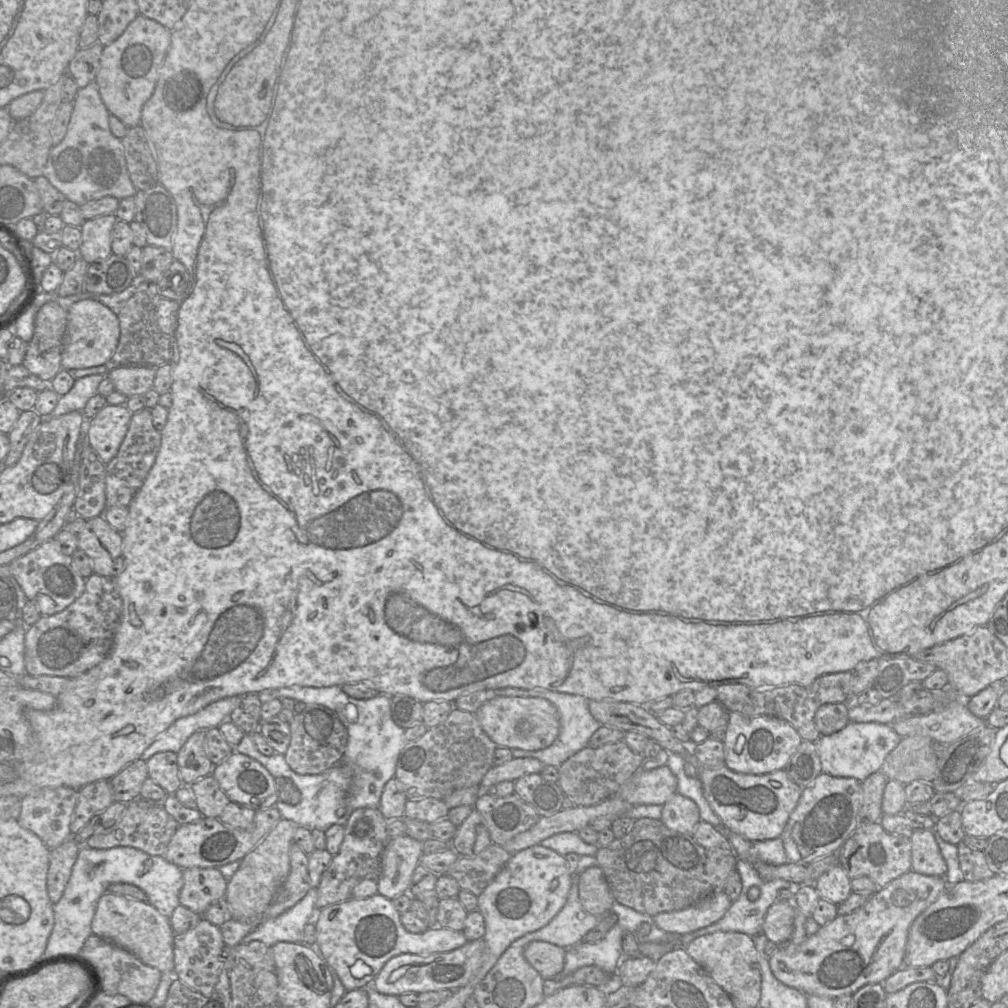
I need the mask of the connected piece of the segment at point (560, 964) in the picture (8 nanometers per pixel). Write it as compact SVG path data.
M532 941L525 950L526 961L544 980L557 976L564 967L566 949L545 941Z

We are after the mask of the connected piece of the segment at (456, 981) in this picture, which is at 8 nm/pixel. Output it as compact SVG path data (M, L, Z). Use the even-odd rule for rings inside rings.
M483 939L468 941L450 952L432 954L404 953L389 959L371 986L381 994L400 996L404 993L419 994L427 991L456 990L463 987L483 962L486 944Z

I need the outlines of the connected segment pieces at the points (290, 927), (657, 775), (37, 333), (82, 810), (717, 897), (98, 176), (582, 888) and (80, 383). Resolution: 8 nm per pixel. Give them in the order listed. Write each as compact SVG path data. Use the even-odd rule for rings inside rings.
M311 887L298 903L281 915L262 921L241 943L260 941L269 947L278 942L303 943L304 927L313 922L317 913L316 898L317 889Z
M666 765L649 771L640 769L620 788L618 796L633 806L663 806L677 793L677 785L676 776Z
M54 301L44 304L36 315L34 334L22 365L45 382L50 382L62 369L66 327L67 311Z
M100 780L79 789L70 823L71 836L82 830L94 815L108 808L113 802L113 791L109 780Z
M724 891L715 892L686 909L657 914L653 917L653 922L669 934L684 935L720 920L730 908L731 903Z
M95 81L79 88L73 102L74 108L63 140L52 147L44 170L44 176L66 199L78 206L105 196L118 200L133 196L137 189L133 185L126 167L124 147L121 140L113 135L109 126L110 112L103 103Z
M598 865L587 868L580 875L578 888L583 908L592 915L609 912L616 901Z
M92 374L76 379L73 387L66 394L59 397L53 411L42 417L51 419L72 411L83 411L87 401L97 393L98 385L104 377L105 375L102 374Z

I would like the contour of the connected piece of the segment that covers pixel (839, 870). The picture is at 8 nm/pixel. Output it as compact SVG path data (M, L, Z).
M839 864L824 872L814 882L814 886L820 898L836 905L844 902L852 893L851 879Z

